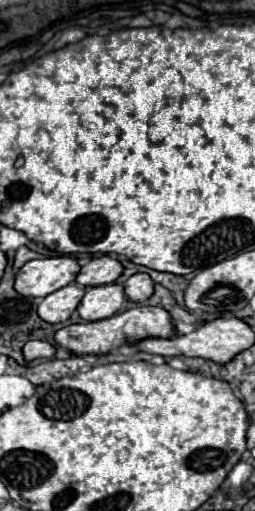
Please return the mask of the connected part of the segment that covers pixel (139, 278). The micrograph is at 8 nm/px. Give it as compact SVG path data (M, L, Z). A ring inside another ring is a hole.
M133 274L125 284L123 284L123 290L125 290L125 296L131 300L131 302L145 302L153 296L153 280L149 278L149 274Z

